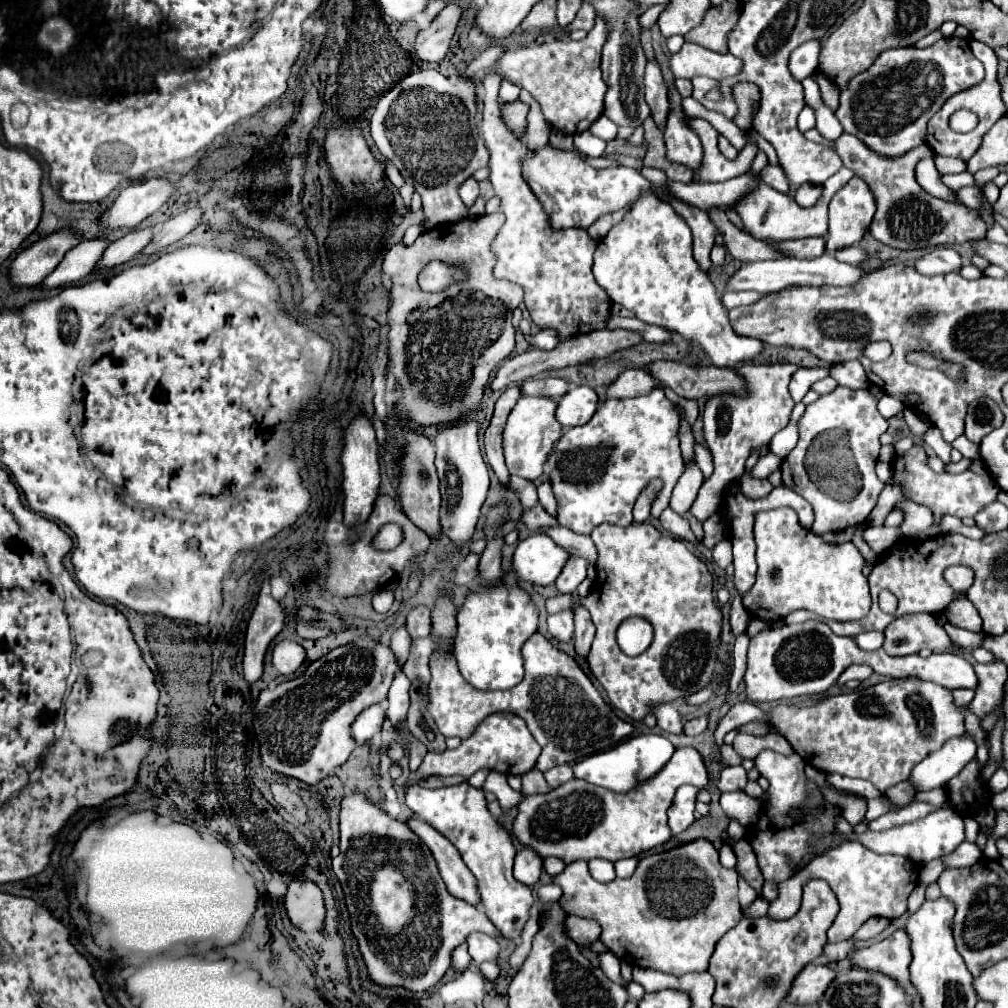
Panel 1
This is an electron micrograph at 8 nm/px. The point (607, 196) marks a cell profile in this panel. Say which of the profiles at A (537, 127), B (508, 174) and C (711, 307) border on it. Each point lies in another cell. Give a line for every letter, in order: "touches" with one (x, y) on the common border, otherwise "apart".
A: touches (538, 149)
B: touches (540, 201)
C: touches (641, 195)

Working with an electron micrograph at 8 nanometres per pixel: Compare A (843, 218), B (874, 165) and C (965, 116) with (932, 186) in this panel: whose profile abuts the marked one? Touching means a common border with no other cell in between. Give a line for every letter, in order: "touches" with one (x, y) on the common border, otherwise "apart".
A: apart
B: touches (924, 188)
C: apart

